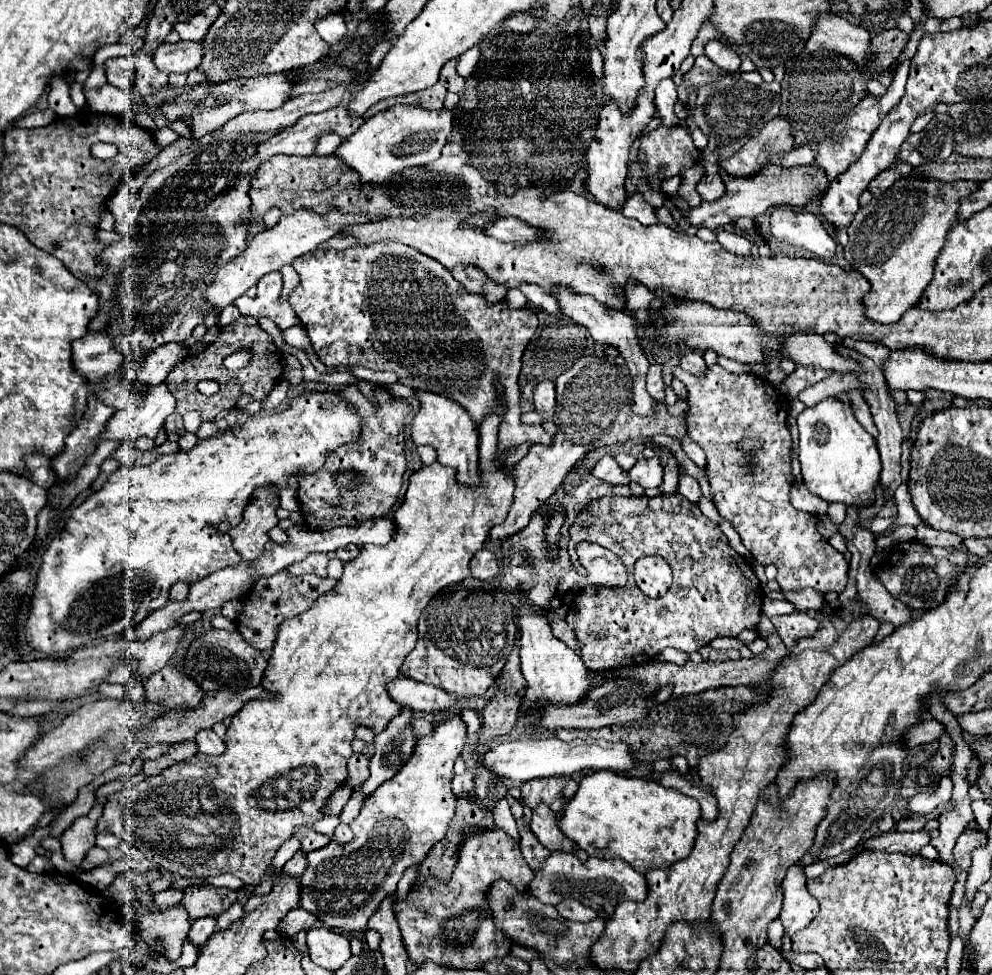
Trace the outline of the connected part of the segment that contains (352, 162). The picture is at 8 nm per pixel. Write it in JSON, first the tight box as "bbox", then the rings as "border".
{"bbox":[336,106,452,182],"border":[[[394,106],[364,120],[364,124],[346,138],[336,154],[360,174],[362,182],[386,182],[410,166],[426,166],[440,158],[440,150],[452,132],[452,110],[426,110],[422,106]]]}

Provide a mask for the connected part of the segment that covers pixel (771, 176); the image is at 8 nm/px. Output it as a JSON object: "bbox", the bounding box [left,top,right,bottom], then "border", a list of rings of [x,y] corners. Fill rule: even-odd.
{"bbox":[688,166,830,228],"border":[[[766,166],[758,178],[726,178],[722,170],[722,180],[726,182],[726,194],[718,198],[716,202],[702,202],[698,208],[688,212],[690,224],[704,226],[704,228],[718,228],[724,226],[736,218],[756,218],[764,214],[770,208],[786,206],[802,210],[806,208],[814,198],[824,194],[830,186],[830,180],[826,178],[826,172],[820,170],[820,166],[796,166],[796,168],[782,168],[782,166]]]}

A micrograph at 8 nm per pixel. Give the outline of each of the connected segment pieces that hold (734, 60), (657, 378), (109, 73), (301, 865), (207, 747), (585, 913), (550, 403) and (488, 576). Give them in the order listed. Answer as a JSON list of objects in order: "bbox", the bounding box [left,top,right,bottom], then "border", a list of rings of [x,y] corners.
[{"bbox":[704,40,740,70],"border":[[[708,40],[708,44],[704,46],[704,54],[724,70],[738,70],[740,68],[740,56],[736,52],[724,48],[718,40]]]},{"bbox":[646,364,666,400],"border":[[[652,364],[648,368],[648,374],[646,374],[646,390],[648,390],[648,394],[654,400],[664,400],[666,384],[664,384],[664,378],[662,378],[662,366],[660,364]]]},{"bbox":[106,58,134,90],"border":[[[112,58],[106,62],[106,78],[112,86],[130,90],[134,86],[134,64],[132,58]]]},{"bbox":[282,850,306,876],"border":[[[298,850],[298,852],[284,864],[282,870],[284,870],[286,874],[290,874],[290,876],[302,876],[302,872],[306,870],[306,852]]]},{"bbox":[196,730,226,756],"border":[[[202,730],[196,736],[196,742],[198,742],[198,752],[202,752],[202,754],[218,756],[218,754],[222,754],[226,750],[224,740],[220,740],[212,730]]]},{"bbox":[556,898,596,922],"border":[[[566,898],[566,900],[560,902],[556,908],[558,908],[558,912],[560,912],[564,918],[574,920],[574,922],[590,922],[590,920],[596,916],[596,910],[594,910],[594,908],[584,906],[582,902],[572,900],[572,898]]]},{"bbox":[534,380,556,412],"border":[[[542,380],[534,390],[534,406],[538,412],[548,412],[556,406],[556,386],[552,380]]]},{"bbox":[470,550,498,580],"border":[[[480,550],[470,560],[470,574],[476,580],[492,580],[498,574],[498,560],[490,550]]]}]

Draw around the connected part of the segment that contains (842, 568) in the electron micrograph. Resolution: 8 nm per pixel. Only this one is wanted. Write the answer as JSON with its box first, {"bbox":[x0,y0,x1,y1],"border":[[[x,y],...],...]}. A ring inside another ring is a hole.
{"bbox":[674,364,848,594],"border":[[[718,364],[708,368],[702,376],[692,376],[680,368],[674,368],[674,376],[682,380],[688,388],[688,402],[690,410],[686,414],[688,436],[706,452],[706,476],[710,482],[710,494],[714,498],[714,506],[722,518],[726,518],[742,538],[742,544],[748,548],[752,558],[758,564],[776,564],[778,574],[776,582],[780,584],[782,592],[788,590],[804,590],[814,588],[820,594],[836,592],[840,594],[846,588],[848,580],[848,562],[844,556],[830,546],[826,538],[816,530],[816,516],[808,512],[800,512],[790,504],[790,488],[794,484],[792,470],[790,470],[790,448],[792,436],[786,424],[786,402],[782,400],[780,392],[772,388],[764,378],[754,374],[732,374],[720,368]],[[742,438],[760,438],[764,446],[754,454],[744,454],[738,448]]]}

